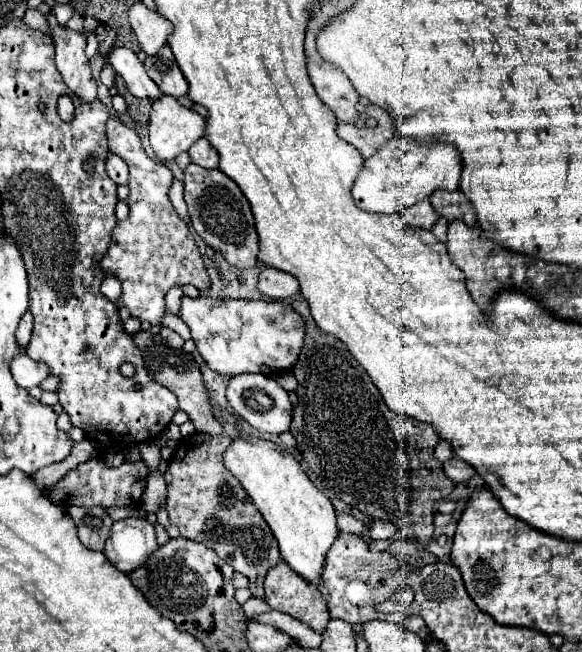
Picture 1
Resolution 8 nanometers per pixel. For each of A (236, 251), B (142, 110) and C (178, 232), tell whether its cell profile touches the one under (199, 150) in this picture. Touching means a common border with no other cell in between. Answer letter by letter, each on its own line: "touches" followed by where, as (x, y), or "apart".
A: touches (202, 166)
B: apart
C: apart

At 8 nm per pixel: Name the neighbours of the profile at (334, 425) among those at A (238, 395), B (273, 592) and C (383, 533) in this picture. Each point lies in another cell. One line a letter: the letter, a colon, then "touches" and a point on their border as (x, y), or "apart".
A: touches (291, 419)
B: apart
C: touches (386, 520)

